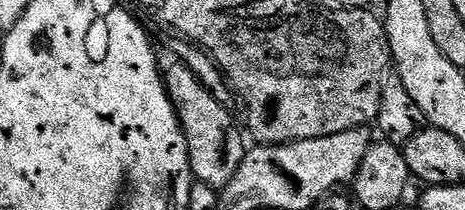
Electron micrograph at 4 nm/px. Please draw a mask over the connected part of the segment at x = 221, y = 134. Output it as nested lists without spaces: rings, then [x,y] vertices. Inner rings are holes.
[[[181,62],[173,63],[167,68],[165,65],[162,81],[166,83],[166,93],[186,139],[193,179],[219,190],[226,188],[248,151],[247,145],[242,145],[243,129],[234,125],[234,116],[226,109],[227,105],[218,101],[188,66]]]

